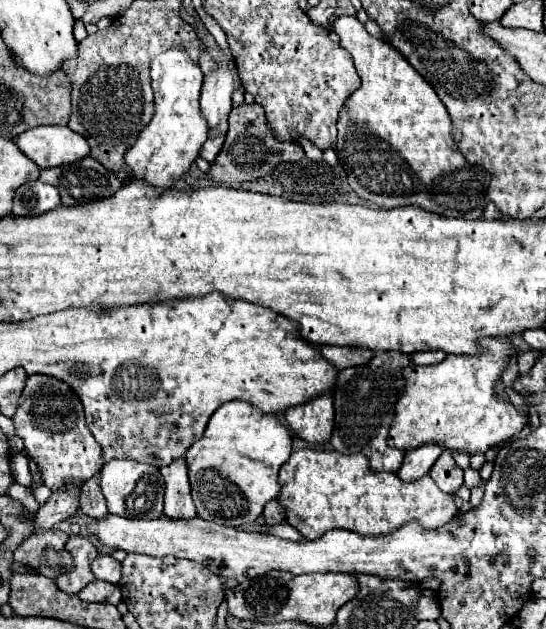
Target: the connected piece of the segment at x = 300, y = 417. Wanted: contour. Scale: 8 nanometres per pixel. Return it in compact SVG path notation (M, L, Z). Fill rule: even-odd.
M319 395L313 401L285 411L291 431L307 443L327 443L333 431L333 401L329 395Z

